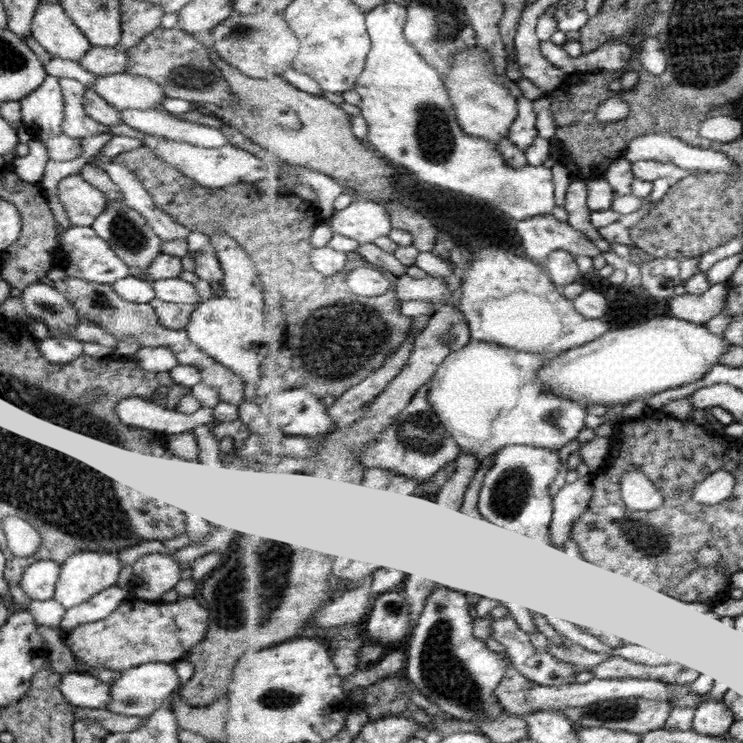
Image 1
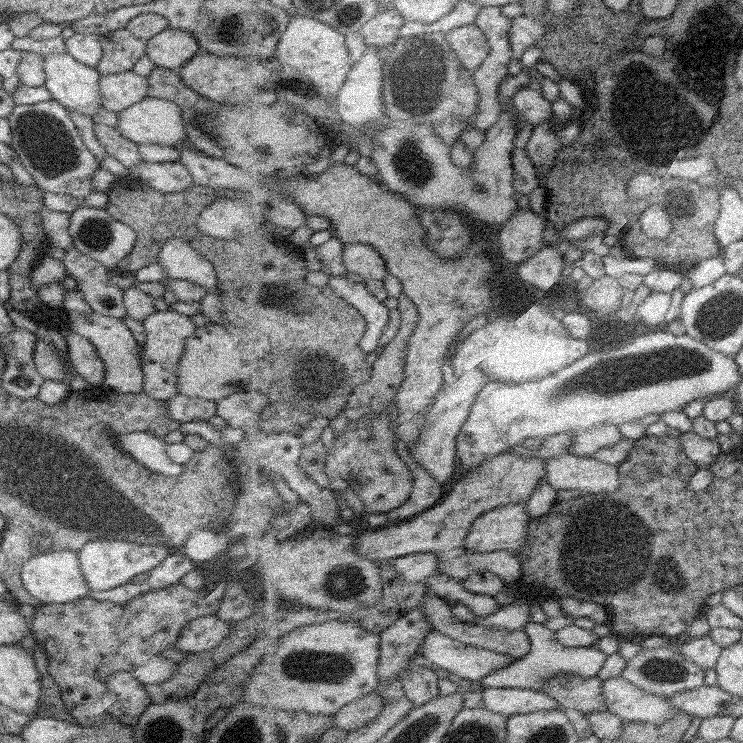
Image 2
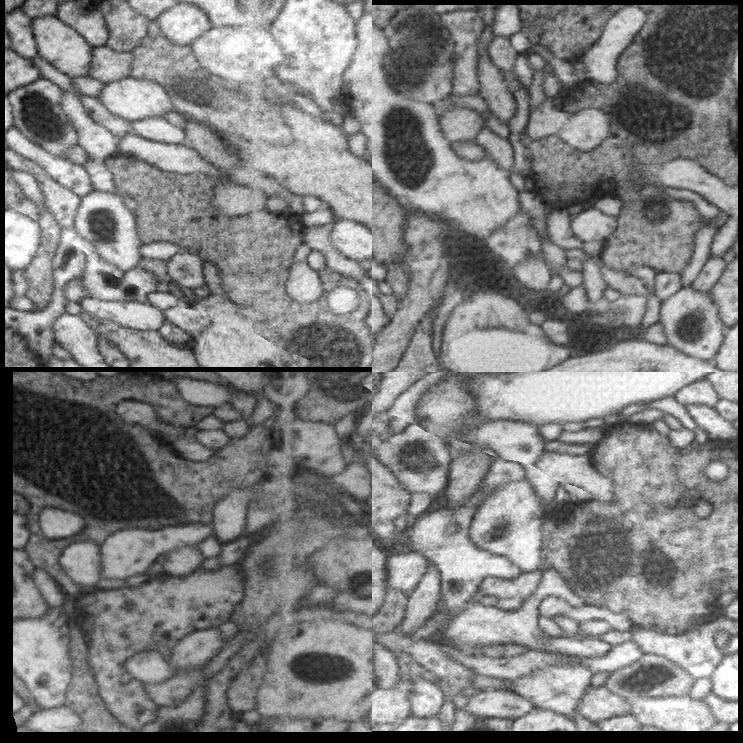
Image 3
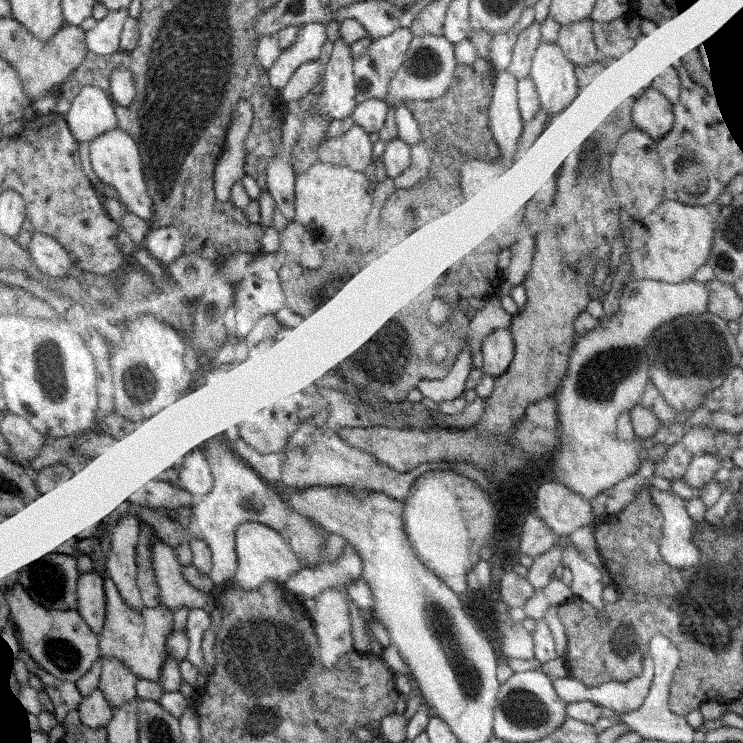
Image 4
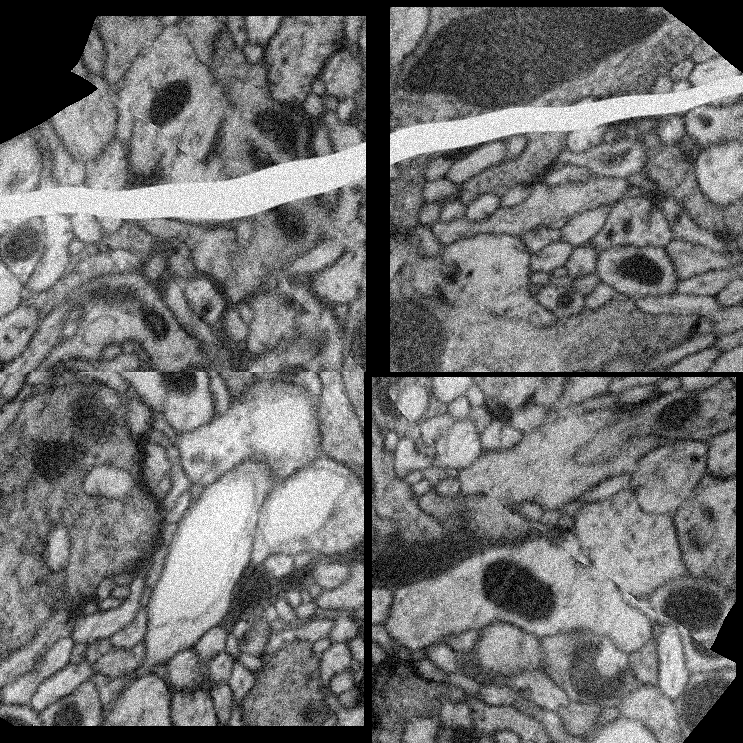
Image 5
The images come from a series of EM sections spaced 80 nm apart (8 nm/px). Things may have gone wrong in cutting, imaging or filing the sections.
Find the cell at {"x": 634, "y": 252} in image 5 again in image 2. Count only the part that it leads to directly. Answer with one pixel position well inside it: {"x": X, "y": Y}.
{"x": 94, "y": 235}

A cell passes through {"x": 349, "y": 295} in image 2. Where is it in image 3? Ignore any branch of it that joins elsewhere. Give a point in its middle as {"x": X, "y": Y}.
{"x": 373, "y": 319}

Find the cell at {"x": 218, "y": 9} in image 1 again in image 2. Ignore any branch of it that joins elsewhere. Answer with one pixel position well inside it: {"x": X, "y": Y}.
{"x": 171, "y": 50}

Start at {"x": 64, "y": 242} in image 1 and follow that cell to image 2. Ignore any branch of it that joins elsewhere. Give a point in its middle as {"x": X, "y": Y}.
{"x": 91, "y": 278}

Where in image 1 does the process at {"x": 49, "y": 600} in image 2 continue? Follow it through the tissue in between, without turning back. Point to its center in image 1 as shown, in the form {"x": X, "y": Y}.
{"x": 40, "y": 581}

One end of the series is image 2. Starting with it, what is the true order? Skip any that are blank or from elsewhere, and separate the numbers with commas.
2, 4, 3, 5, 1

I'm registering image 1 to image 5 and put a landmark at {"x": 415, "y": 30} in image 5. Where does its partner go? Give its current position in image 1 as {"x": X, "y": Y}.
{"x": 93, "y": 561}

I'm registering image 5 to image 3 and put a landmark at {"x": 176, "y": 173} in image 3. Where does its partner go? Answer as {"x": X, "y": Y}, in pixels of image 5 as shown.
{"x": 643, "y": 357}

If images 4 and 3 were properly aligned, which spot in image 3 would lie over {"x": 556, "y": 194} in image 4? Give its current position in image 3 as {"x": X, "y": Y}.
{"x": 230, "y": 140}

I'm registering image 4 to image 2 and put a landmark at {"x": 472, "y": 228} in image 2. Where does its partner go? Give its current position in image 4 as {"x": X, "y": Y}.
{"x": 561, "y": 453}

